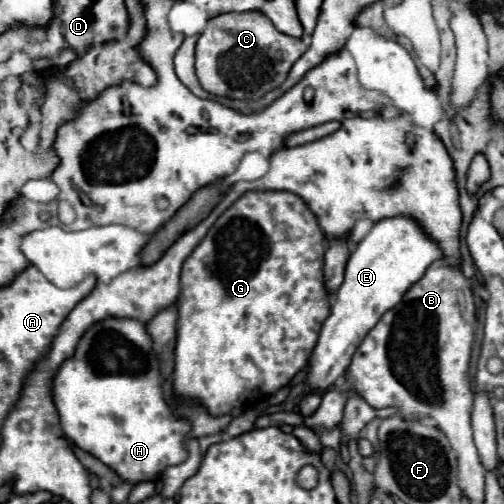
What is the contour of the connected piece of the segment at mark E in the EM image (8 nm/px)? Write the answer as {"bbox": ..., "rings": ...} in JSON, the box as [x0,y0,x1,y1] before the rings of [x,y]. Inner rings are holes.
{"bbox":[306,216,440,392],"rings":[[[398,216],[376,222],[350,254],[344,282],[336,292],[336,300],[330,306],[330,314],[322,324],[318,342],[308,360],[306,392],[326,392],[340,376],[344,376],[352,354],[364,336],[376,326],[380,316],[388,308],[394,308],[402,300],[404,292],[424,276],[426,268],[440,258],[440,248],[424,236],[422,228],[412,218]]]}

